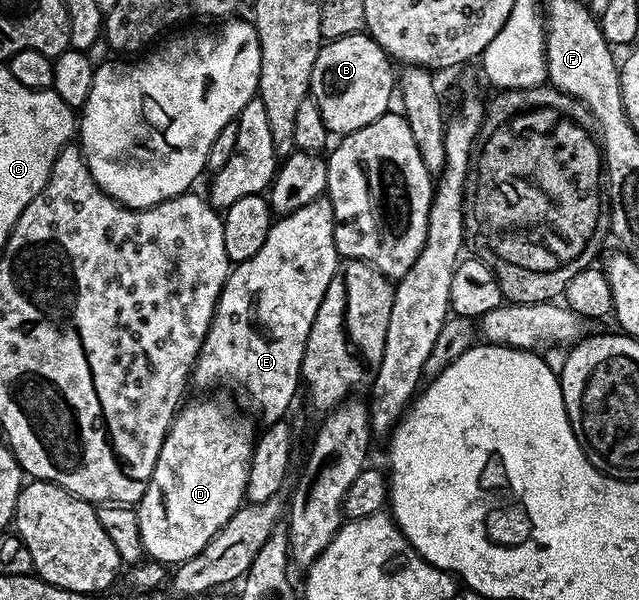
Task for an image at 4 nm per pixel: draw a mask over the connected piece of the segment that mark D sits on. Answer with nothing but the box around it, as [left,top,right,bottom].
[136,399,256,565]

